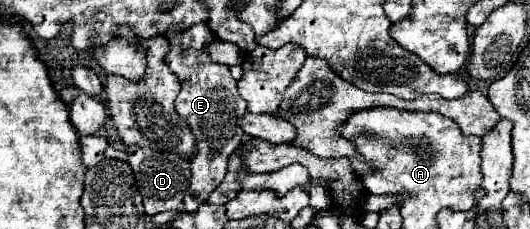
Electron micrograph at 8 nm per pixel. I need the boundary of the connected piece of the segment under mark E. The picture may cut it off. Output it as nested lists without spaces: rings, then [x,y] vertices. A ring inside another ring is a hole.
[[[196,23],[188,27],[188,31],[166,33],[170,49],[164,57],[164,63],[182,83],[182,91],[176,97],[176,113],[188,123],[196,137],[198,151],[192,157],[192,179],[190,187],[184,195],[184,211],[196,213],[202,203],[210,197],[210,193],[220,185],[226,175],[226,161],[230,153],[240,147],[244,131],[238,121],[246,111],[246,101],[240,97],[236,89],[236,79],[230,75],[230,67],[214,63],[208,53],[208,43],[216,37],[206,23]]]

